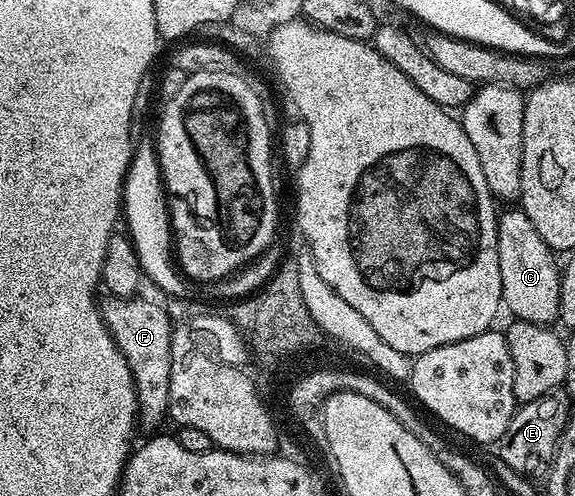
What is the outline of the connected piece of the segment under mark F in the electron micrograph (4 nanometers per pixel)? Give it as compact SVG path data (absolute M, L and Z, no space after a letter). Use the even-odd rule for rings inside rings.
M108 296L100 304L100 313L105 326L110 330L118 350L126 358L136 383L138 420L148 430L156 430L168 416L170 398L170 342L174 321L168 317L167 307L152 300L140 300L126 296Z

